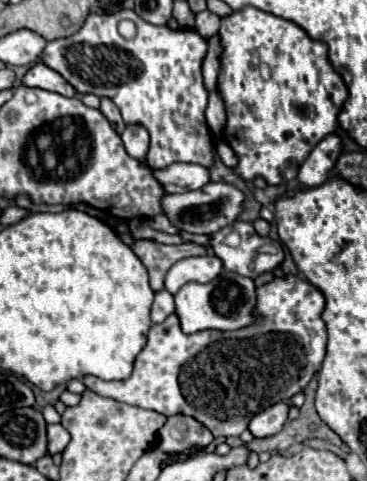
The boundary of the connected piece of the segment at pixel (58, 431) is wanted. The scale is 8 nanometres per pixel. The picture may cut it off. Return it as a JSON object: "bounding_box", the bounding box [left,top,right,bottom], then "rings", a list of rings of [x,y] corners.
{"bounding_box":[48,425,70,455],"rings":[[[48,425],[48,453],[56,455],[70,443],[70,433],[62,425]]]}

